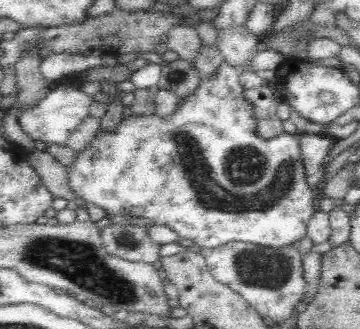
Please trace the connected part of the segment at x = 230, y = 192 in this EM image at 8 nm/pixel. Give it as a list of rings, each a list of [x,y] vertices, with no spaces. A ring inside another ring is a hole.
[[[263,50],[257,52],[252,57],[251,63],[246,63],[243,67],[235,68],[227,61],[217,68],[215,75],[203,77],[199,82],[197,89],[187,97],[180,98],[177,109],[166,118],[159,117],[157,114],[139,116],[132,114],[124,117],[113,130],[101,130],[100,127],[94,134],[93,139],[83,150],[75,150],[73,164],[67,167],[67,181],[69,188],[75,195],[77,202],[83,201],[83,204],[94,204],[97,208],[105,210],[108,216],[131,215],[139,218],[148,218],[151,224],[165,225],[173,232],[177,233],[177,238],[191,240],[193,245],[199,248],[213,249],[241,240],[243,242],[252,242],[259,246],[274,246],[281,248],[283,244],[293,244],[299,242],[306,234],[308,222],[316,211],[313,206],[313,191],[307,185],[307,173],[305,173],[305,161],[301,156],[301,147],[298,139],[299,133],[286,133],[281,135],[263,137],[258,135],[257,115],[253,105],[245,99],[244,89],[239,85],[239,76],[243,72],[258,72],[262,70],[277,71],[285,62],[285,58],[273,50]]]

